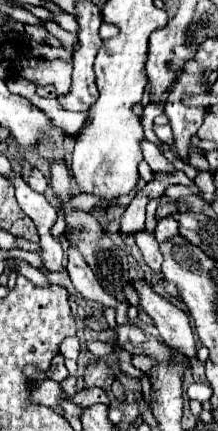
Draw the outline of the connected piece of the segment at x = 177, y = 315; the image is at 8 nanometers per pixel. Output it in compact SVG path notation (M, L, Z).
M145 282L137 284L137 294L141 298L141 308L155 320L155 328L159 330L163 342L189 360L197 358L195 336L187 314L173 306L169 300L157 296Z

